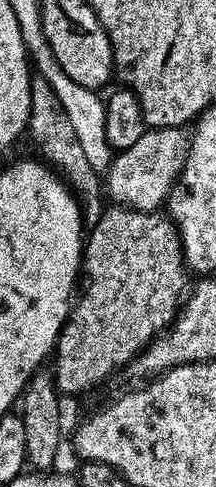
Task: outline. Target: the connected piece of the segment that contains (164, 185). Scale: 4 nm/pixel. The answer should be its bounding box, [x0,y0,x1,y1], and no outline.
[105,128,189,212]

